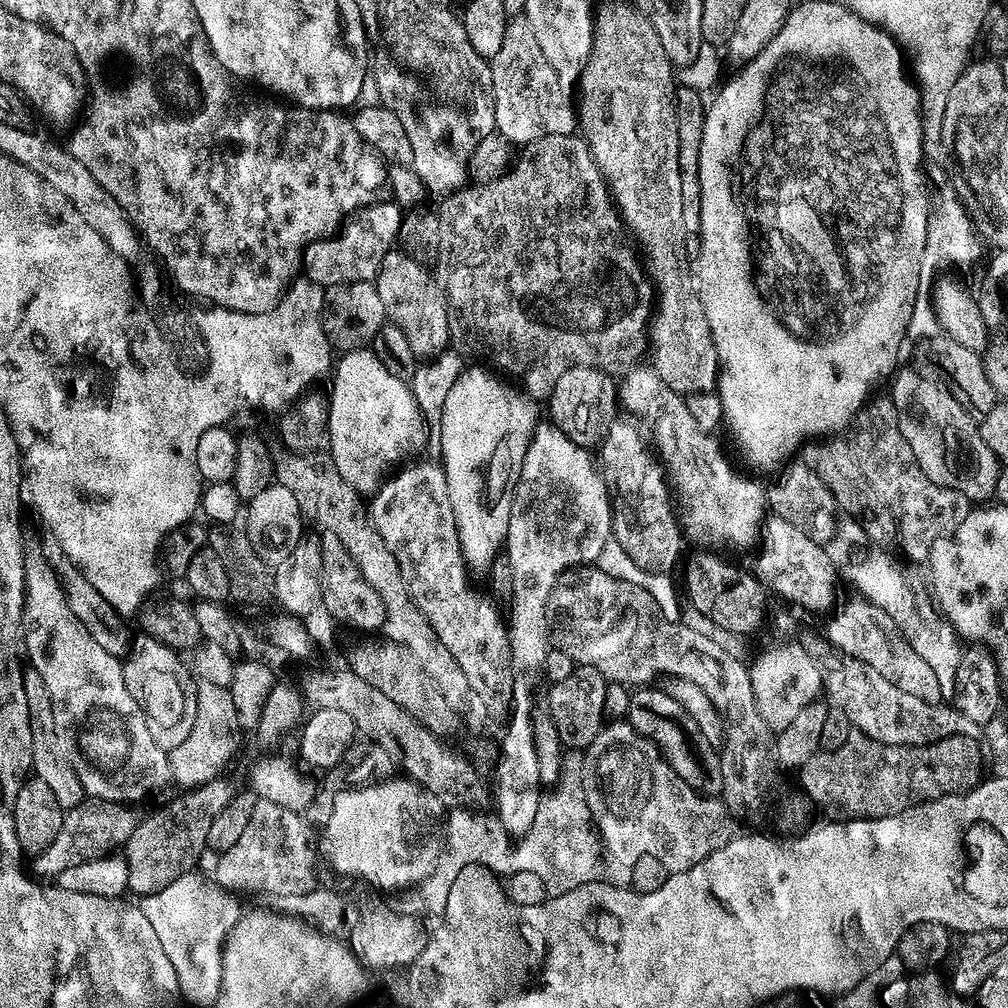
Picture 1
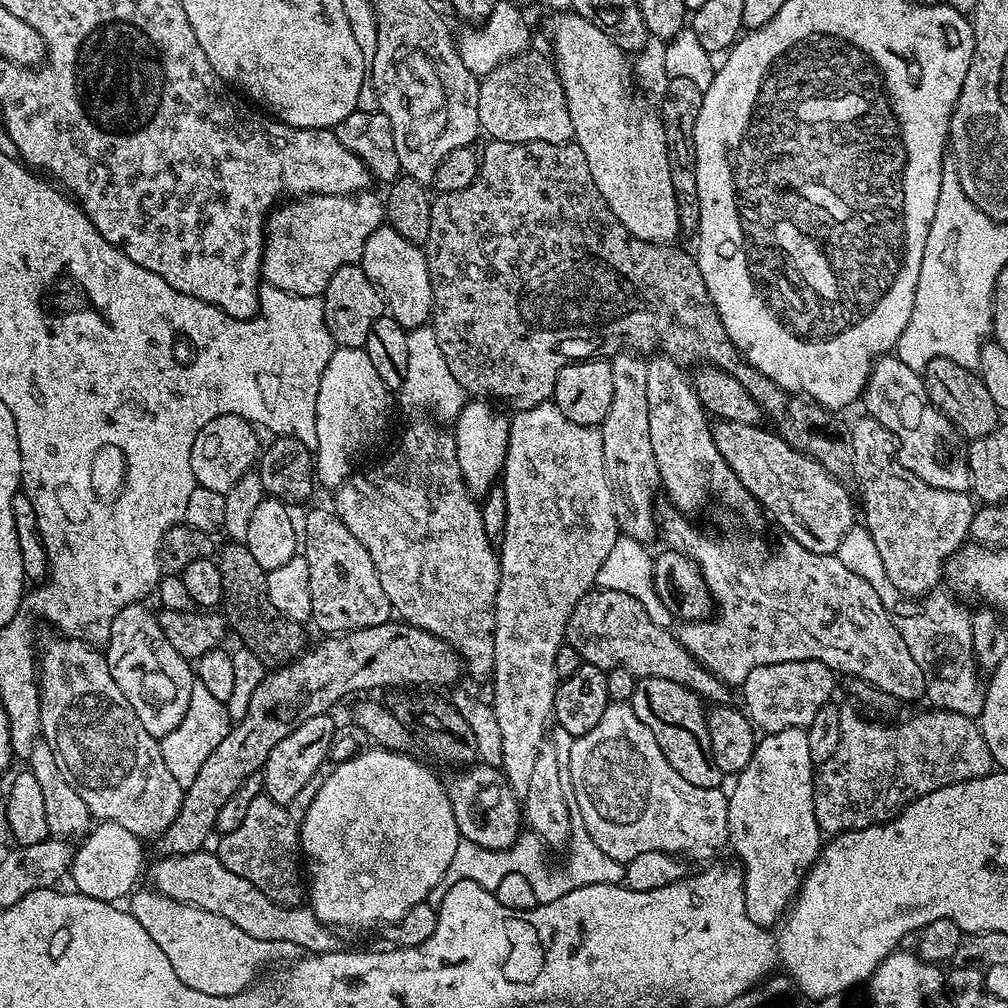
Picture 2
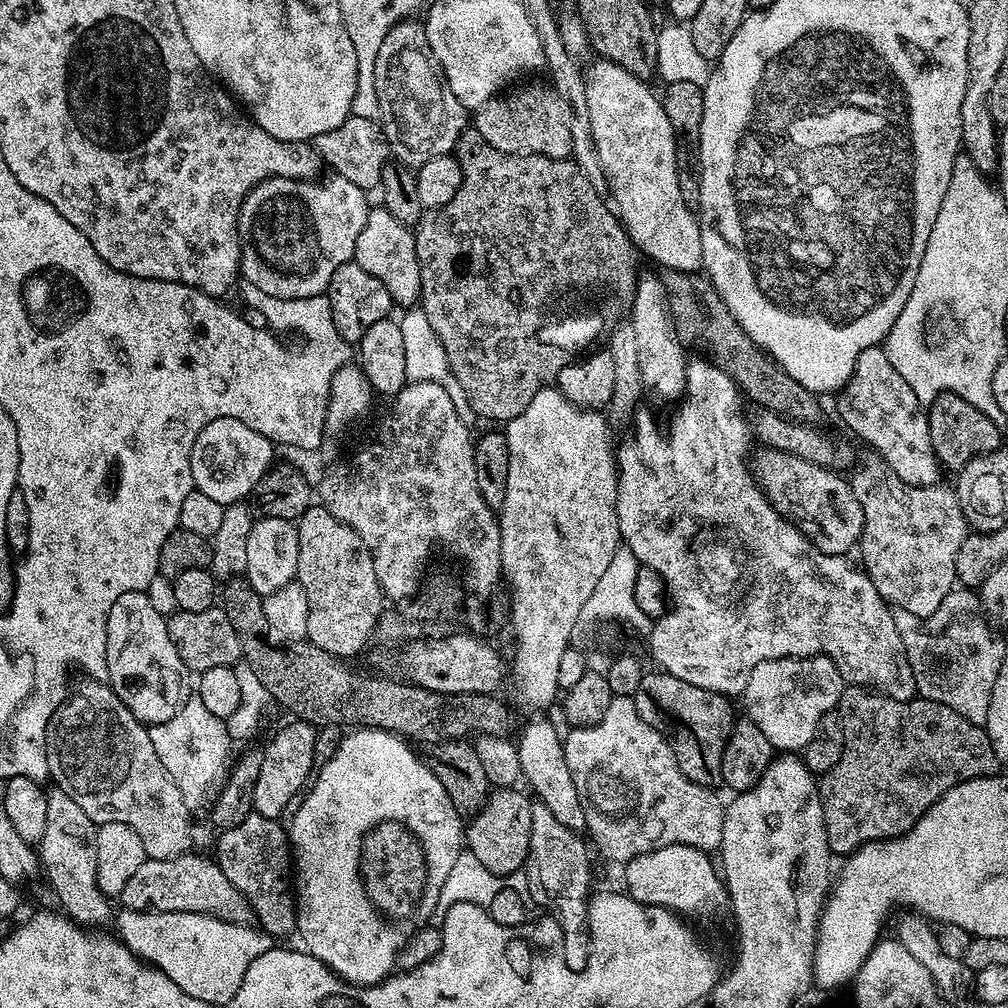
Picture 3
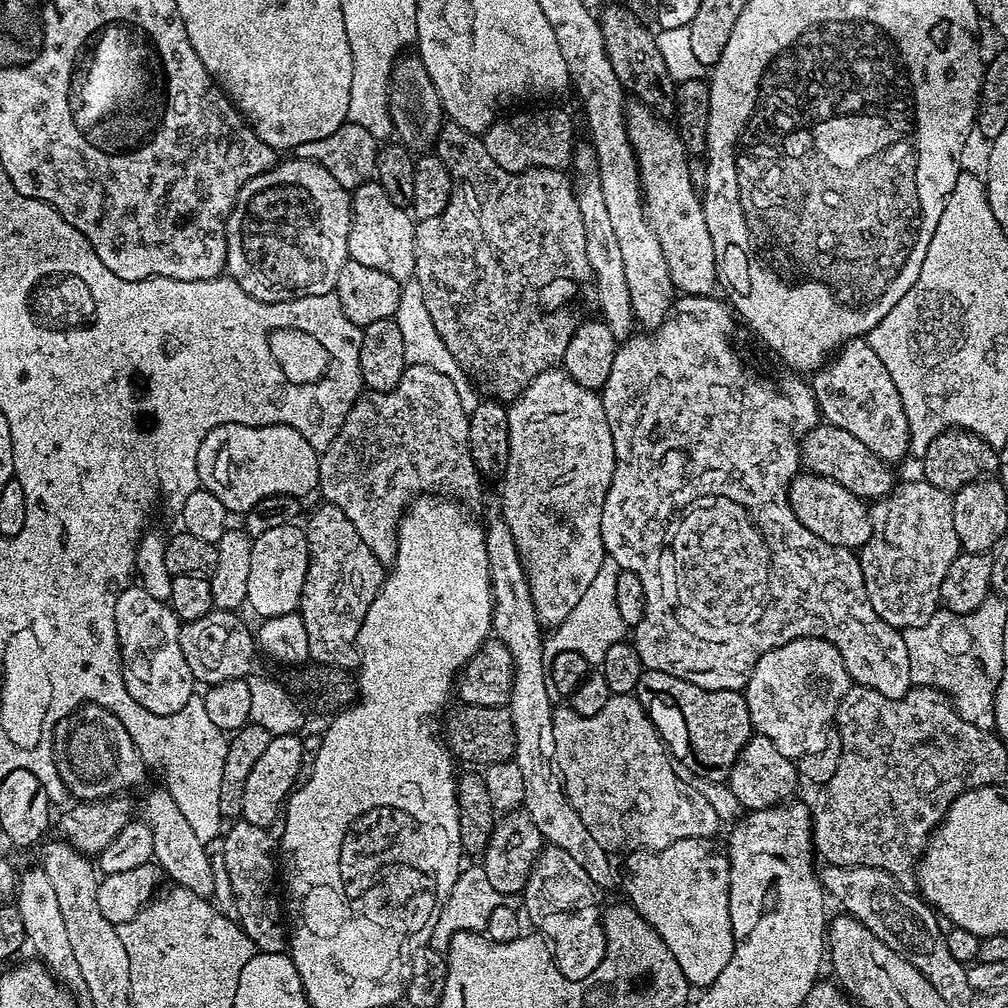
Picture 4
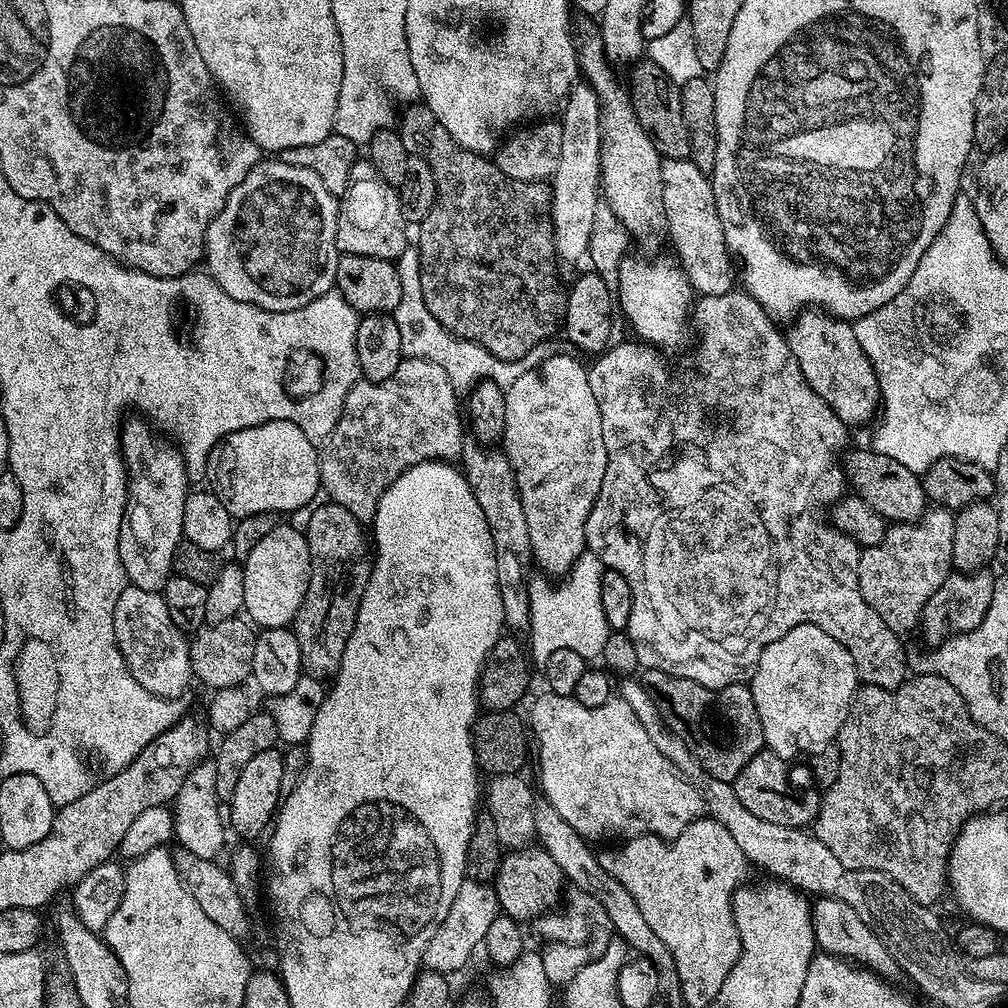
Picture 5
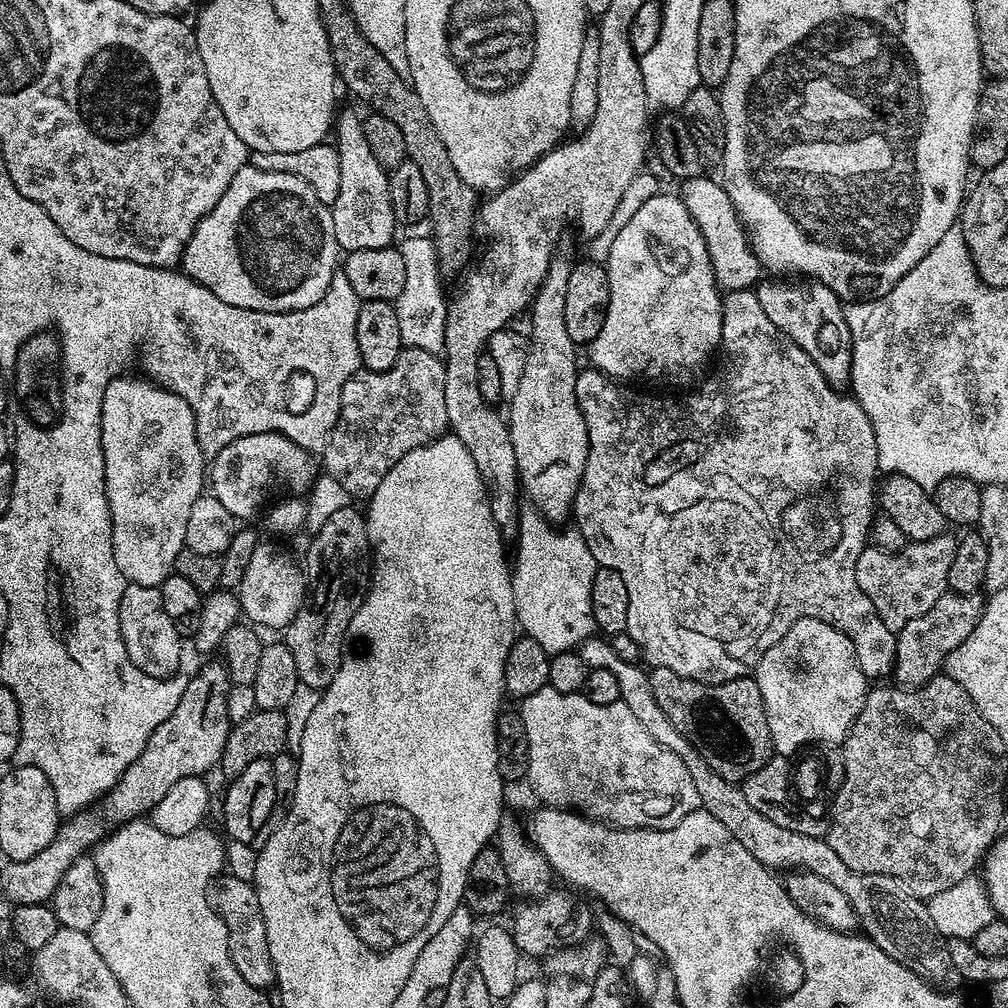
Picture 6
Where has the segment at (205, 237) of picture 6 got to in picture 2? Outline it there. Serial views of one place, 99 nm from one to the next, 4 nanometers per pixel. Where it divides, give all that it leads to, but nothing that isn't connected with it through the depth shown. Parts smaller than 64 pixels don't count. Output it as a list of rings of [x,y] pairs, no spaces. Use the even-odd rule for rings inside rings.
[[[361,190],[350,196],[302,196],[299,198],[289,199],[287,202],[281,203],[272,209],[266,217],[264,226],[264,251],[260,254],[260,275],[265,285],[277,288],[283,292],[292,292],[295,296],[318,296],[323,297],[326,286],[330,282],[330,278],[339,268],[347,264],[354,264],[359,261],[362,250],[366,246],[366,238],[370,238],[370,234],[374,234],[376,228],[381,227],[385,223],[385,201],[379,196],[376,197],[372,190]]]

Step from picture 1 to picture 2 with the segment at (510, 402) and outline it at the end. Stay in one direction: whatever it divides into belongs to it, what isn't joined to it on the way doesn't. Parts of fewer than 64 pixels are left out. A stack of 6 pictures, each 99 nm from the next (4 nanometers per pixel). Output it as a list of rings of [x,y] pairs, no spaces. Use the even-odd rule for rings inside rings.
[[[472,398],[455,418],[456,458],[469,492],[476,498],[487,495],[493,485],[501,479],[504,459],[508,453],[509,417],[497,410],[489,401]],[[493,408],[493,409],[492,409]],[[456,427],[456,428],[455,428]]]

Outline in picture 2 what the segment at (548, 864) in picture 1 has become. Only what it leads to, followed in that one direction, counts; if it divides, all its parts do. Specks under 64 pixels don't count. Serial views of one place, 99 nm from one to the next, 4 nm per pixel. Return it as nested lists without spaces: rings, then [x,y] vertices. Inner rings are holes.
[[[578,814],[572,817],[572,831],[566,844],[568,854],[562,866],[554,868],[546,867],[546,846],[537,834],[533,832],[521,833],[519,839],[512,847],[505,849],[508,860],[508,868],[500,864],[500,878],[503,880],[506,874],[522,874],[530,886],[533,887],[537,903],[548,903],[564,897],[570,890],[581,888],[586,885],[621,885],[627,877],[627,867],[623,861],[610,858],[608,854],[599,850],[598,844],[589,836],[584,823]]]

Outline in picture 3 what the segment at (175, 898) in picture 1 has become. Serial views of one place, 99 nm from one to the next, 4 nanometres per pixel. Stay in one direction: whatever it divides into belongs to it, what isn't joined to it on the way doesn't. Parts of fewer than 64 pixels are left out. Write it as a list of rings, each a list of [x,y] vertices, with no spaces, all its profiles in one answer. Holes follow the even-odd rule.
[[[150,912],[147,914],[123,914],[115,917],[114,923],[120,927],[119,939],[135,956],[166,974],[180,989],[202,1002],[210,1002],[214,1006],[223,1006],[238,994],[238,986],[242,986],[242,978],[246,978],[246,970],[258,954],[266,954],[274,946],[273,937],[256,926],[231,924],[201,912]]]

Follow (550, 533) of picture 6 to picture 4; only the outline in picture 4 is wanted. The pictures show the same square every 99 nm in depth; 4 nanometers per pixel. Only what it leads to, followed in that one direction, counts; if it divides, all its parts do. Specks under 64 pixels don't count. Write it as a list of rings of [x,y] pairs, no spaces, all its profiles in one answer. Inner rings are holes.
[[[604,559],[598,574],[594,574],[594,582],[590,582],[590,586],[586,586],[586,594],[582,594],[578,606],[574,606],[574,610],[570,610],[570,614],[566,614],[566,618],[561,624],[555,625],[545,635],[545,657],[550,658],[559,652],[574,650],[574,654],[582,654],[582,658],[586,658],[589,665],[596,666],[599,665],[602,658],[606,658],[606,650],[610,650],[610,646],[614,646],[614,642],[625,639],[626,625],[622,622],[622,614],[618,614],[618,602],[614,602],[618,574],[621,571],[613,560]]]

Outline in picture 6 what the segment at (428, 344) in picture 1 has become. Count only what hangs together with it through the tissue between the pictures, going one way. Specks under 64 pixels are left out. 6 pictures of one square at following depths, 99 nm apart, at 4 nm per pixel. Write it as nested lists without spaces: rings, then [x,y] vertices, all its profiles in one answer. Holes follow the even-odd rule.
[[[342,112],[334,120],[334,146],[338,150],[342,182],[338,186],[338,198],[330,205],[337,249],[349,253],[389,247],[397,239],[398,225],[394,218],[394,206],[390,206],[388,172],[378,166],[374,153],[366,143],[361,117],[352,112]]]

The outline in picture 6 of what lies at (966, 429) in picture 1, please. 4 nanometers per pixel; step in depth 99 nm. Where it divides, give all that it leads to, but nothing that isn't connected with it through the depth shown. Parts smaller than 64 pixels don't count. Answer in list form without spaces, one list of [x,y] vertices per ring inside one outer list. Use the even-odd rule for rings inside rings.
[[[792,278],[768,279],[772,280],[761,279],[754,288],[758,306],[766,310],[766,318],[770,318],[774,326],[781,328],[795,344],[802,346],[802,350],[806,350],[806,354],[810,354],[810,362],[814,362],[814,366],[822,370],[826,382],[830,382],[834,388],[847,389],[852,379],[852,339],[850,338],[850,326],[844,317],[845,305],[840,297],[836,296],[834,290],[830,290],[825,284],[797,282]]]

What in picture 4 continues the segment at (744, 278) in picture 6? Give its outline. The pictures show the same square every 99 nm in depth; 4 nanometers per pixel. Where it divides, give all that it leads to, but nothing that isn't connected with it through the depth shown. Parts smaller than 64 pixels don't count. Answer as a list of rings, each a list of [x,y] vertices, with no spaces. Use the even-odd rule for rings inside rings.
[[[645,104],[627,105],[624,125],[628,140],[640,167],[640,186],[644,189],[644,212],[669,266],[677,293],[686,296],[710,296],[717,291],[714,242],[710,242],[708,219],[701,193],[690,182],[689,154],[671,123],[665,122]]]

